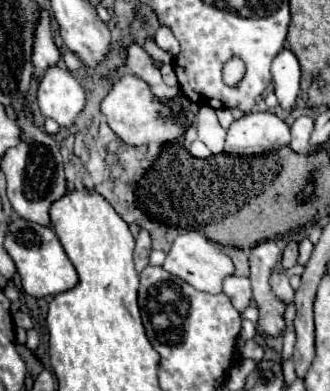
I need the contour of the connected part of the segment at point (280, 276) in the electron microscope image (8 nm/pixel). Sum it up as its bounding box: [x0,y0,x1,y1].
[270,271,294,303]

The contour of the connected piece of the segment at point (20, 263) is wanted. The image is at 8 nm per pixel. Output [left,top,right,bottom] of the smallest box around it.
[4,219,78,297]

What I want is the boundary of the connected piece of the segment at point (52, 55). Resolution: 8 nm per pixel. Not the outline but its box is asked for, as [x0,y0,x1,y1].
[34,11,60,77]

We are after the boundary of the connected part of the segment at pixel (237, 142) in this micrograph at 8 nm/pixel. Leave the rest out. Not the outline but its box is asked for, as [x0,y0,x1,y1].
[224,113,290,155]

